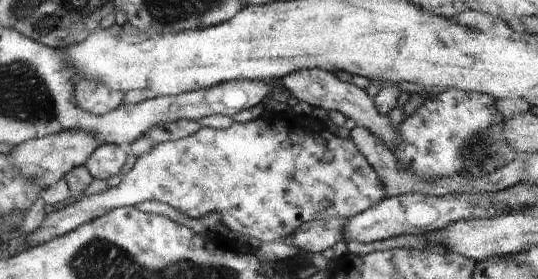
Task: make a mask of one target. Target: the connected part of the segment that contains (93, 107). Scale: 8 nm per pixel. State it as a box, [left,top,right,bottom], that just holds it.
[76,78,125,115]

